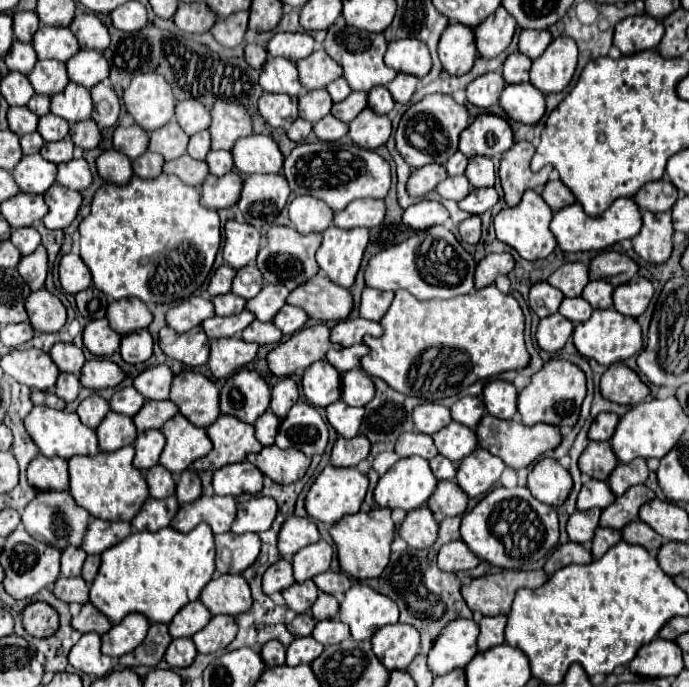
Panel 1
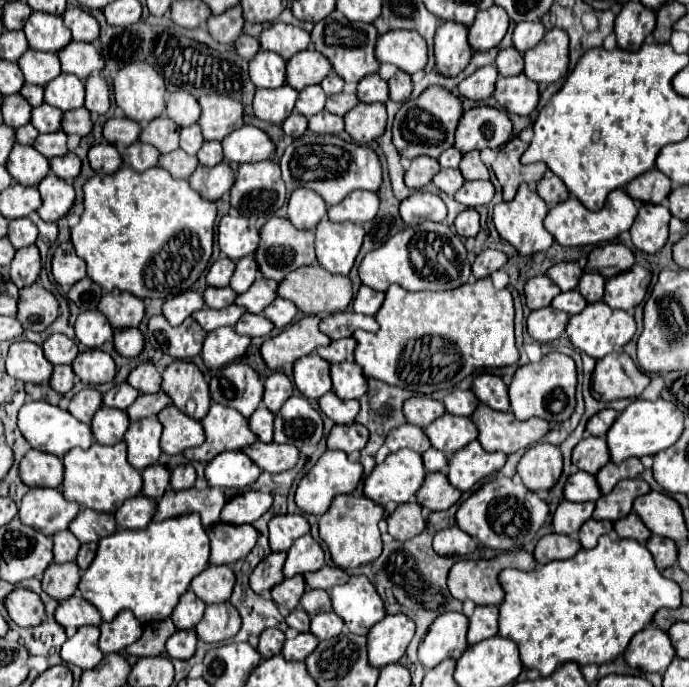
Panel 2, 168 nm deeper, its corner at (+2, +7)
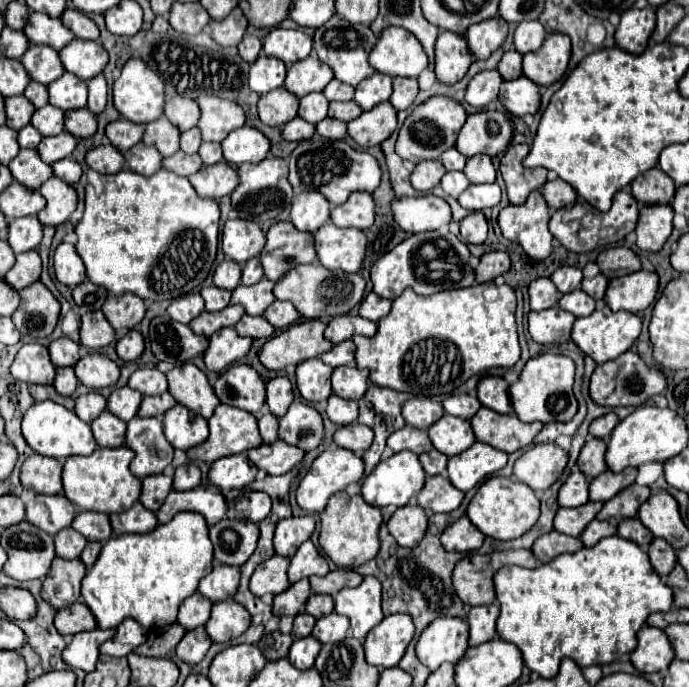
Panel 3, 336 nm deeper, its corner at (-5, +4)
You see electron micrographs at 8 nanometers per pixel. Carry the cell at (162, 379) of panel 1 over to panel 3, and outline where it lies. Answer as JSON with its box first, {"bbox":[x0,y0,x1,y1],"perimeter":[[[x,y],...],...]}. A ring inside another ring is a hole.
{"bbox":[129,368,167,396],"perimeter":[[[139,368],[129,378],[129,388],[141,392],[143,396],[167,392],[167,378],[157,368]]]}

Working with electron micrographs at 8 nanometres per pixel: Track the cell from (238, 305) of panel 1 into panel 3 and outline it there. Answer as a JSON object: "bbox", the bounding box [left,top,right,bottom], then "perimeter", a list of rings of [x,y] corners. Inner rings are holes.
{"bbox":[201,286,231,312],"perimeter":[[[217,286],[203,288],[201,296],[205,300],[205,310],[209,310],[209,312],[223,310],[229,304],[229,300],[231,300],[231,292],[227,292],[223,288],[217,288]]]}

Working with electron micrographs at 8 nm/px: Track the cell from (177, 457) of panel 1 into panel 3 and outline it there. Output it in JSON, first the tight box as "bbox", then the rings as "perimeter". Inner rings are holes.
{"bbox":[163,404,209,450],"perimeter":[[[175,404],[167,414],[163,414],[163,430],[171,446],[179,450],[189,450],[205,442],[209,436],[207,420],[189,412],[181,404]]]}

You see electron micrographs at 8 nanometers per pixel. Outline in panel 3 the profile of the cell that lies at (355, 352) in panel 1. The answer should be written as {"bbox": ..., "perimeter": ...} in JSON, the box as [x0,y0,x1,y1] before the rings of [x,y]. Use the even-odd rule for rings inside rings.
{"bbox":[321,340,355,368],"perimeter":[[[345,340],[341,344],[335,344],[329,352],[321,354],[321,360],[333,368],[353,364],[355,362],[355,344],[353,340]]]}

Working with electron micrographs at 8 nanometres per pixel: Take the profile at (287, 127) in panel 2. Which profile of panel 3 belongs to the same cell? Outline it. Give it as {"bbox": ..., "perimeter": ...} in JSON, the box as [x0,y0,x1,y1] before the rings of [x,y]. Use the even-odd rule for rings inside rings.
{"bbox":[283,116,315,142],"perimeter":[[[299,116],[293,118],[291,122],[287,122],[285,128],[283,128],[283,138],[285,138],[285,140],[301,142],[301,140],[311,138],[313,134],[315,134],[315,126],[309,124],[309,122],[305,122],[305,120],[299,118]]]}

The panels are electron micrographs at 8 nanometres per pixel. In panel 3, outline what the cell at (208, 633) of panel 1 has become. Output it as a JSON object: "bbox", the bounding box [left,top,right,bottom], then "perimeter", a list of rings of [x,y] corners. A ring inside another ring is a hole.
{"bbox":[205,600,251,642],"perimeter":[[[227,600],[213,604],[211,618],[205,624],[205,628],[213,642],[229,642],[233,638],[239,638],[249,624],[251,624],[249,612],[235,600]]]}

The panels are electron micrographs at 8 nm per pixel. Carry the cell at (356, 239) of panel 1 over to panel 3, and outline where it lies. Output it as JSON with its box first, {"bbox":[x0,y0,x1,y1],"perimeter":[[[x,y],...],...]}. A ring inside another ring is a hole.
{"bbox":[315,224,367,272],"perimeter":[[[325,224],[315,232],[315,250],[321,264],[329,270],[359,272],[365,258],[367,236],[357,228]]]}

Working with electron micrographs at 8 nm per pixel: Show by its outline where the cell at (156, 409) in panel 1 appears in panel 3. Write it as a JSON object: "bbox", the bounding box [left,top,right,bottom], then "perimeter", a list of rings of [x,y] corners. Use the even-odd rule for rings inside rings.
{"bbox":[137,392,177,418],"perimeter":[[[165,392],[165,394],[159,394],[159,396],[143,396],[143,402],[141,402],[141,408],[137,412],[139,418],[151,418],[151,416],[163,416],[169,408],[173,408],[177,404],[177,400]]]}

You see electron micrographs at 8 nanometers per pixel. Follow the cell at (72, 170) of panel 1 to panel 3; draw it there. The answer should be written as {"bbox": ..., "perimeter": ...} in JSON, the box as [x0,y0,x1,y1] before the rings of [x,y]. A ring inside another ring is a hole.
{"bbox":[53,158,81,184],"perimeter":[[[65,158],[65,160],[53,164],[53,174],[67,184],[75,184],[81,178],[81,166],[73,158]]]}

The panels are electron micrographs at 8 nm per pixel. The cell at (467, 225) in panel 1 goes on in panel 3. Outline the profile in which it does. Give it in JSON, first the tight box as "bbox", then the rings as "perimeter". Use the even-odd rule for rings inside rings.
{"bbox":[461,212,487,244],"perimeter":[[[469,212],[461,222],[461,240],[465,244],[483,244],[487,238],[487,220],[483,212]]]}

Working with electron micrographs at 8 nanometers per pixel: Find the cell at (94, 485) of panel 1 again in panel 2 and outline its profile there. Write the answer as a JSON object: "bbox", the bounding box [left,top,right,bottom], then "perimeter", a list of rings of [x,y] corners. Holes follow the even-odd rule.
{"bbox":[64,443,142,513],"perimeter":[[[92,443],[90,449],[70,449],[64,455],[64,499],[102,513],[114,513],[126,499],[136,497],[142,489],[140,473],[126,461],[126,443],[100,445]]]}

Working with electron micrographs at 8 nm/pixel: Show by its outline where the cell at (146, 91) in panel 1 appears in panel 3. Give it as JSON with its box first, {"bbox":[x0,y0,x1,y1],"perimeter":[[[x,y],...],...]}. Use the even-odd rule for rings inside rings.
{"bbox":[113,60,163,124],"perimeter":[[[129,60],[113,84],[113,104],[135,124],[153,122],[163,114],[163,80],[143,60]]]}

